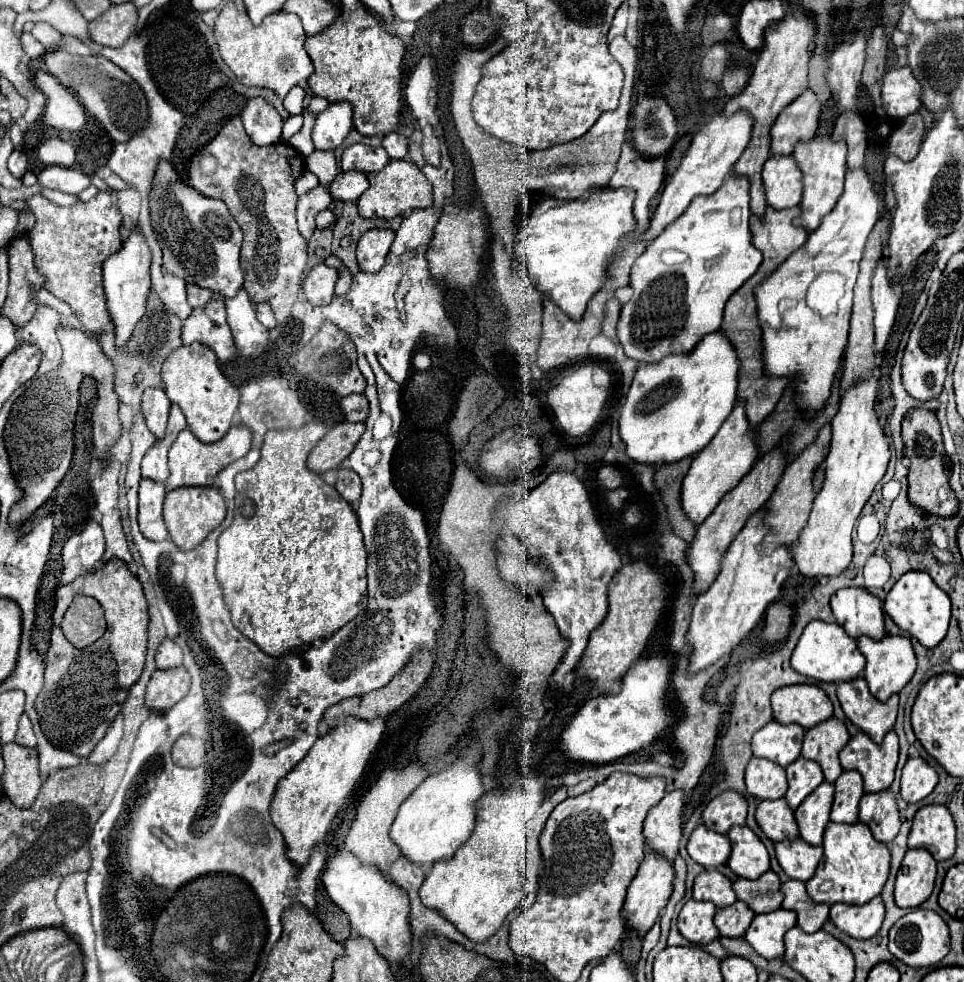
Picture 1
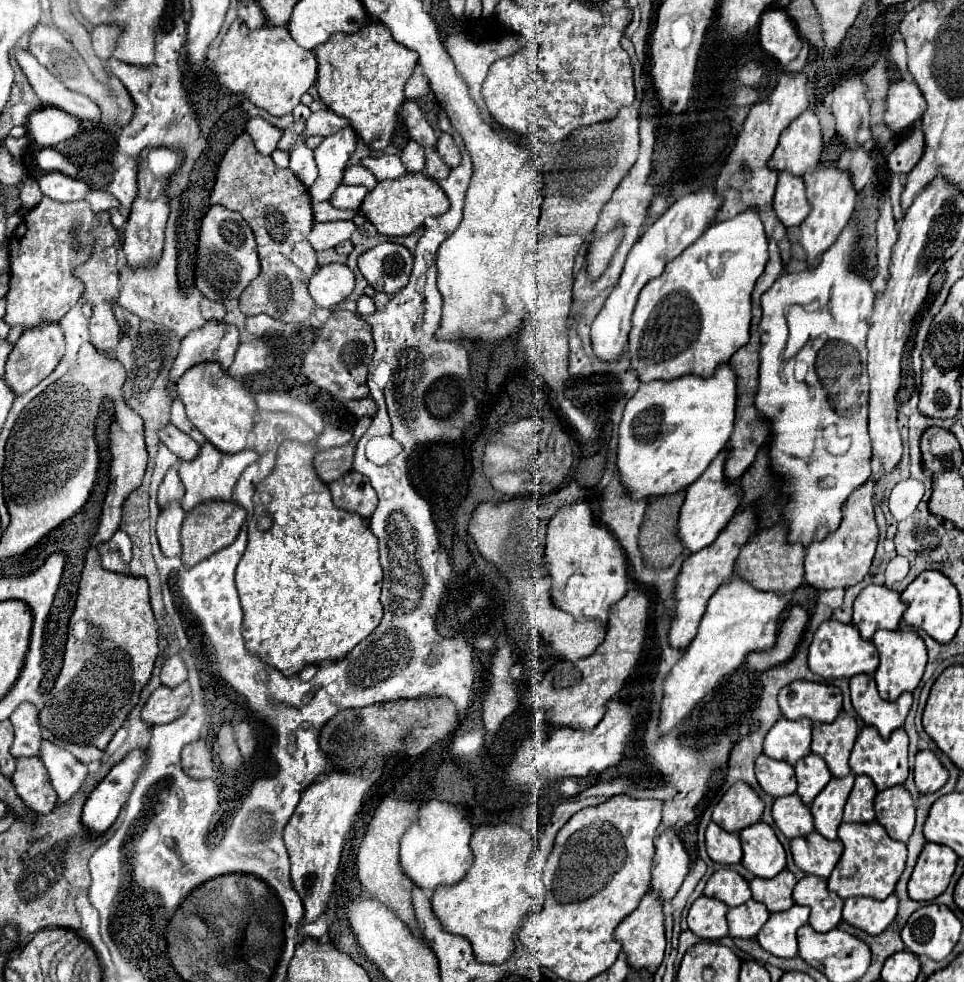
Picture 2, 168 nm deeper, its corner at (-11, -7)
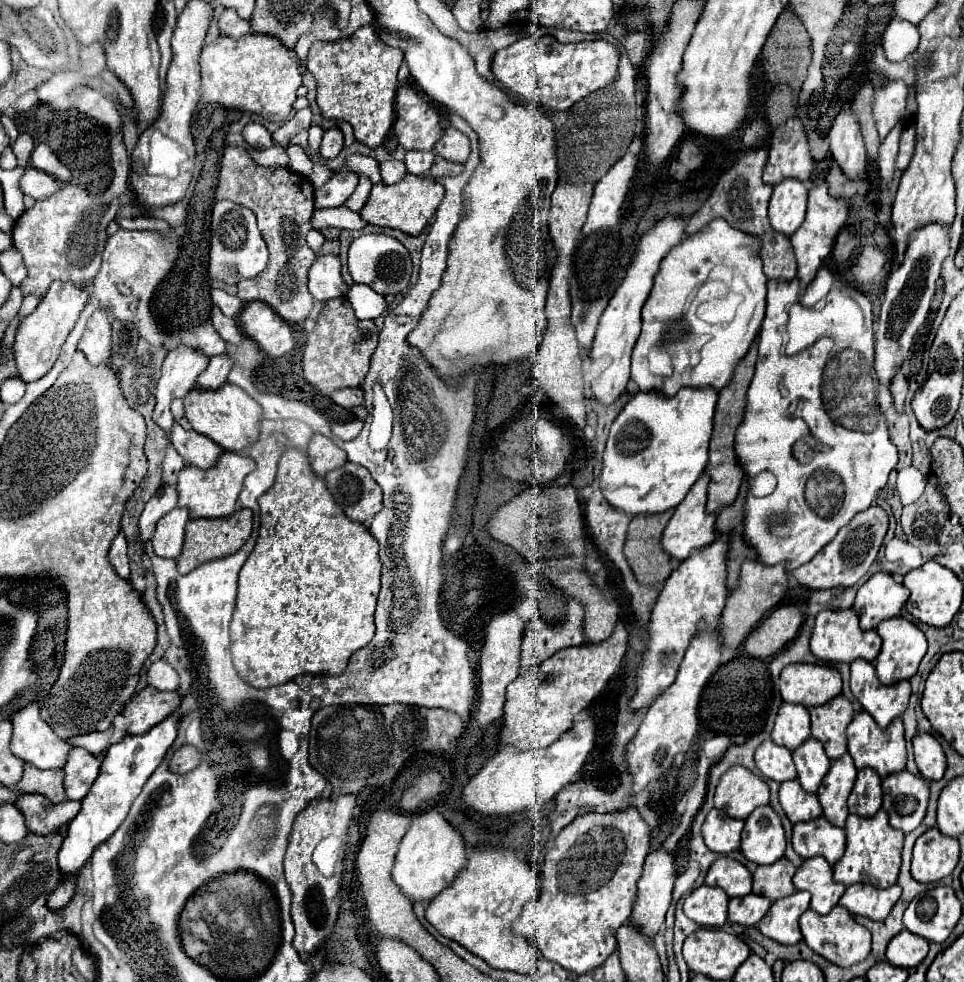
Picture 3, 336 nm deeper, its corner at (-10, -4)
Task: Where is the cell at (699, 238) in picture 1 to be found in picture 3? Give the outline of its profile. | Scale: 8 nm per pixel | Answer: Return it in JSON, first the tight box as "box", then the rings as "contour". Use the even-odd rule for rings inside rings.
{"box":[632,219,766,395],"contour":[[[716,219],[710,221],[702,231],[690,235],[682,245],[678,245],[662,261],[658,275],[654,277],[654,287],[648,301],[642,307],[642,333],[632,351],[632,381],[640,389],[658,389],[664,395],[676,395],[680,387],[704,387],[712,385],[714,389],[726,387],[730,381],[730,371],[734,363],[746,355],[752,339],[760,331],[766,305],[766,275],[762,271],[762,259],[758,255],[762,241],[758,235],[748,235],[740,229],[734,229],[728,221]],[[654,345],[664,345],[674,357],[674,373],[670,355],[666,349],[660,349],[656,355],[656,373],[648,369],[648,353]]]}

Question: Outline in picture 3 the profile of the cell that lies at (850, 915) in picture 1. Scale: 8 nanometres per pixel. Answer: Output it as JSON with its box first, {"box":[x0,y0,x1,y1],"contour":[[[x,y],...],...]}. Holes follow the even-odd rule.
{"box":[840,883,900,921],"contour":[[[858,883],[846,889],[846,893],[840,899],[840,905],[848,909],[852,915],[862,915],[872,921],[884,921],[898,899],[900,899],[898,885],[876,891],[876,887],[866,887]]]}

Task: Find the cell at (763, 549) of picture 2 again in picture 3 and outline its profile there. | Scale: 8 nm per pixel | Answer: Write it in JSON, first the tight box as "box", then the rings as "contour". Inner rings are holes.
{"box":[722,559,788,647],"contour":[[[746,559],[738,575],[738,587],[728,595],[726,607],[722,611],[722,633],[728,645],[736,647],[744,637],[758,625],[758,621],[774,609],[788,591],[788,569],[786,565],[764,565],[758,559]]]}

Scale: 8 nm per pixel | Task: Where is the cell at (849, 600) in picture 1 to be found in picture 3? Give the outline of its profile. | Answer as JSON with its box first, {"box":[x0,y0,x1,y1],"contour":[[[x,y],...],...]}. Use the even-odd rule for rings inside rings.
{"box":[854,573,908,629],"contour":[[[888,573],[872,575],[856,593],[854,611],[860,617],[860,629],[876,629],[878,623],[898,617],[908,599],[904,585],[892,581]]]}

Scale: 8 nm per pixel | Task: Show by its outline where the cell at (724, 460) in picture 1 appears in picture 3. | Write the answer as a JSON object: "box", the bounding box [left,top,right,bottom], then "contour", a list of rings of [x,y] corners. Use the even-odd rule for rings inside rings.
{"box":[662,475,718,561],"contour":[[[702,475],[702,479],[698,479],[698,483],[694,483],[694,487],[688,491],[686,499],[676,507],[672,519],[668,521],[664,535],[662,535],[662,545],[664,551],[668,551],[672,555],[672,559],[684,561],[686,557],[690,557],[692,551],[706,547],[710,541],[718,539],[718,531],[716,531],[716,513],[708,513],[706,511],[706,487],[710,483],[710,475]]]}

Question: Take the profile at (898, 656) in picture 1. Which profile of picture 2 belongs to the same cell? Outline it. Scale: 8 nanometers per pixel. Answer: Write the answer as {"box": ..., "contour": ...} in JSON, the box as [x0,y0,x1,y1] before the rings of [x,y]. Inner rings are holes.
{"box":[873,630,927,700],"contour":[[[879,630],[873,636],[873,642],[879,650],[879,658],[881,664],[875,672],[875,680],[877,680],[877,688],[879,694],[885,700],[897,700],[903,692],[913,692],[917,688],[917,684],[921,682],[925,664],[927,664],[927,648],[921,636],[917,636],[915,632],[889,632],[889,630]]]}

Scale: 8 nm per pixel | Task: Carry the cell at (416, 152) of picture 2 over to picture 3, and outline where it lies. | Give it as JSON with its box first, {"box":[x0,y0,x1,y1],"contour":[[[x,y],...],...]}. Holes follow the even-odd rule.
{"box":[404,151,436,175],"contour":[[[406,151],[404,163],[406,163],[408,173],[424,175],[432,167],[434,159],[436,159],[436,155],[432,151]]]}

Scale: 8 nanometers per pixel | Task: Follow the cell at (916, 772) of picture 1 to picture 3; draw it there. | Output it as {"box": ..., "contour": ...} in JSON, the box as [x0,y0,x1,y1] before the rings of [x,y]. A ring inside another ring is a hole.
{"box":[914,733,946,781],"contour":[[[916,733],[914,737],[914,761],[918,771],[928,781],[942,779],[946,771],[946,757],[942,745],[930,733]]]}

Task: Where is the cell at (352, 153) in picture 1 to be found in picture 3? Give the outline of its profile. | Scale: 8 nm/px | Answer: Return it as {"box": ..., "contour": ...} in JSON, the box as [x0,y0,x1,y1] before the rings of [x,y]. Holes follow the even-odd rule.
{"box":[380,161,406,185],"contour":[[[384,161],[384,163],[380,163],[380,175],[382,175],[384,183],[392,185],[406,177],[406,167],[402,161]]]}

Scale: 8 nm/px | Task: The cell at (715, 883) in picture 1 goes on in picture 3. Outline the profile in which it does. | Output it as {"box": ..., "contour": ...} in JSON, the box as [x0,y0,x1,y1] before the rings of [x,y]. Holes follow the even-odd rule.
{"box":[706,857,752,897],"contour":[[[718,857],[708,869],[706,885],[724,889],[728,897],[744,897],[752,891],[752,875],[740,861]]]}

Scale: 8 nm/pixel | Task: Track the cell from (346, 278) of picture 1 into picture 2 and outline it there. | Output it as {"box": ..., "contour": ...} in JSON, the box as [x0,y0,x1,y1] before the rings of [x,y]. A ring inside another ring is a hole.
{"box":[357,294,375,316],"contour":[[[363,294],[363,296],[357,300],[357,312],[359,312],[361,316],[373,314],[373,312],[375,312],[375,304],[373,304],[373,298],[369,298],[367,294]]]}

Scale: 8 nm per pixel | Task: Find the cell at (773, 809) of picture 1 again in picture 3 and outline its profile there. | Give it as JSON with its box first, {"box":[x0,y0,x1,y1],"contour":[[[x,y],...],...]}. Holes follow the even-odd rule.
{"box":[780,779,822,825],"contour":[[[796,779],[780,785],[780,805],[792,825],[796,825],[800,821],[812,821],[822,815],[818,797],[802,791],[802,787]]]}

